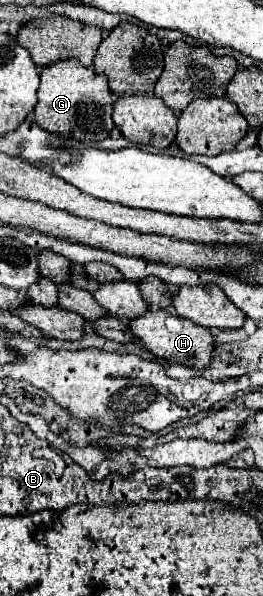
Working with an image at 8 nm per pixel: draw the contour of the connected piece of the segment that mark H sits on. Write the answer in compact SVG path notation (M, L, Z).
M148 310L144 316L130 320L132 334L142 340L142 344L158 358L170 364L184 364L188 368L208 368L214 352L214 336L208 328L194 324L192 320L174 316L168 310Z

